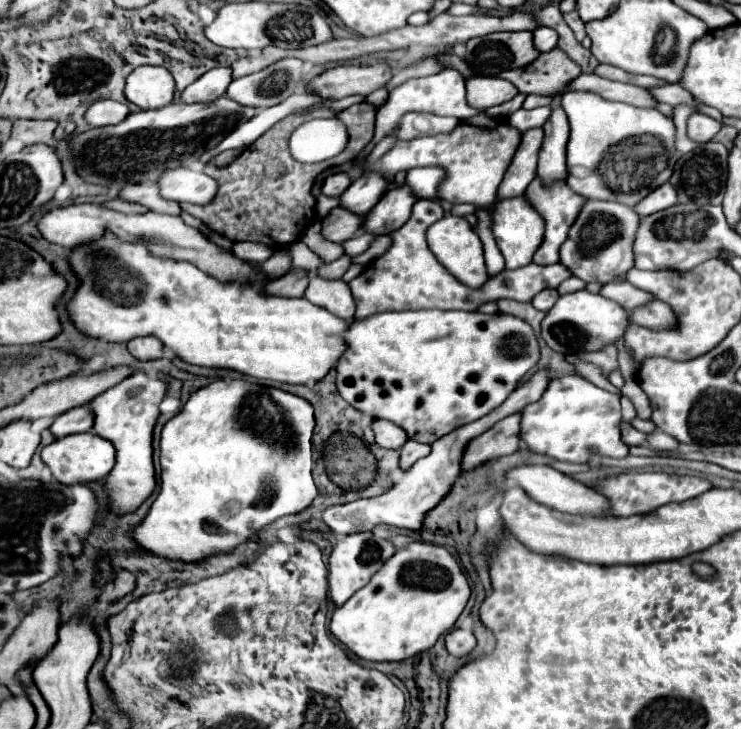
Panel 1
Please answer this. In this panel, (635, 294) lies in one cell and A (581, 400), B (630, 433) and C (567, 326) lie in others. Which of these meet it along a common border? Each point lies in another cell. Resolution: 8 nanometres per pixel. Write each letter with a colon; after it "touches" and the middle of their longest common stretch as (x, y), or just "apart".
A: apart
B: apart
C: touches (614, 301)

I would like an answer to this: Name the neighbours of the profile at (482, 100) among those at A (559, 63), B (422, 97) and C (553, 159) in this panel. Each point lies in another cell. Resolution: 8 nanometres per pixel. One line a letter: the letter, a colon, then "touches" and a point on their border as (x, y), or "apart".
A: touches (510, 82)
B: touches (466, 97)
C: apart

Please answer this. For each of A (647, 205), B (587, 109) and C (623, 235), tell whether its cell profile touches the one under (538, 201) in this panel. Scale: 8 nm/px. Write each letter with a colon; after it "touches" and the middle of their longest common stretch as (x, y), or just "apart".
A: apart
B: touches (574, 191)
C: touches (569, 230)

